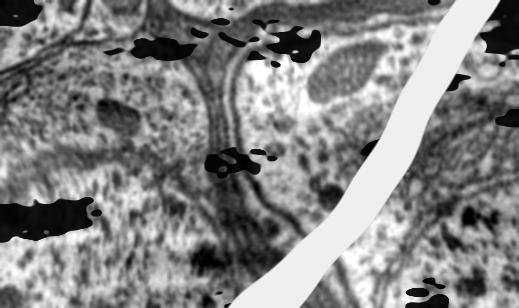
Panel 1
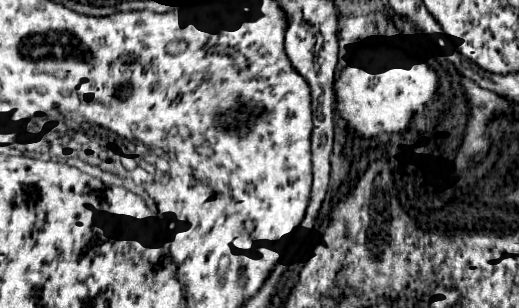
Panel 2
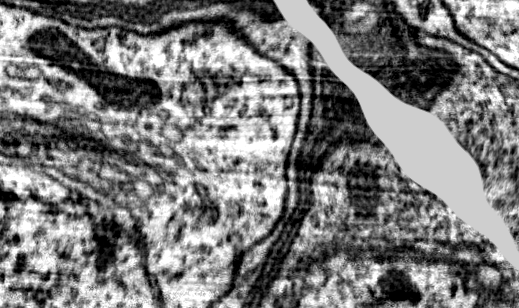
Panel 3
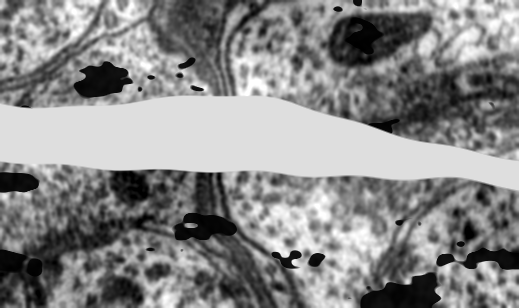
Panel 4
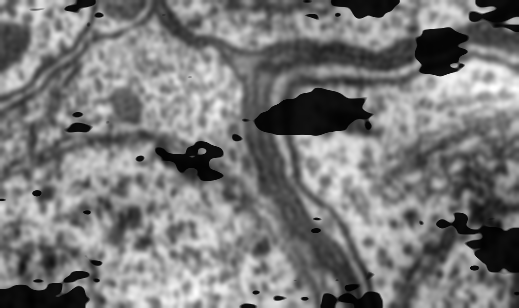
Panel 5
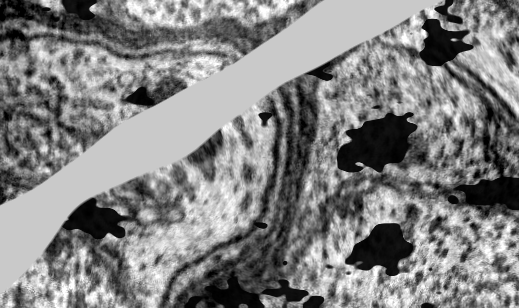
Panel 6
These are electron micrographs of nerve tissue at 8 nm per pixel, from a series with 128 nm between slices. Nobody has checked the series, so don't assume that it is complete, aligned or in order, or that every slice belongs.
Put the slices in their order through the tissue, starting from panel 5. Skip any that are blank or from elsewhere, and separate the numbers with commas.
5, 6, 1, 4, 3, 2

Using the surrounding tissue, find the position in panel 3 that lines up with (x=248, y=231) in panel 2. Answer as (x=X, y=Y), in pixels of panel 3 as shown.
(x=234, y=243)

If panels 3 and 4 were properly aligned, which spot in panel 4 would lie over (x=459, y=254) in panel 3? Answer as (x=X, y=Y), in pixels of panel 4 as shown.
(x=49, y=284)

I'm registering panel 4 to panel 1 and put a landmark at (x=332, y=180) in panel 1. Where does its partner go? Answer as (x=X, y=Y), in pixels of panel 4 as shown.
(x=329, y=226)

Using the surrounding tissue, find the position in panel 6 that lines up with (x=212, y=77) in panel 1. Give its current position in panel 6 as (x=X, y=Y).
(x=318, y=93)

